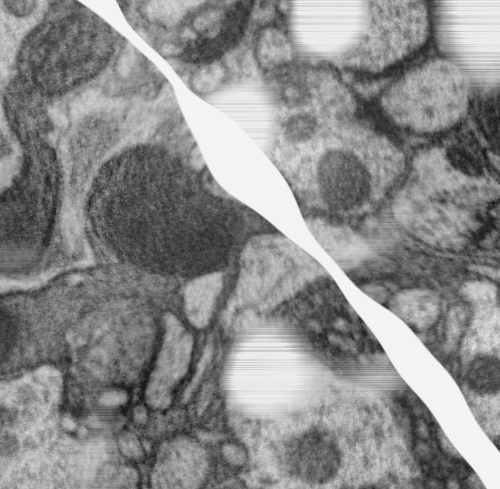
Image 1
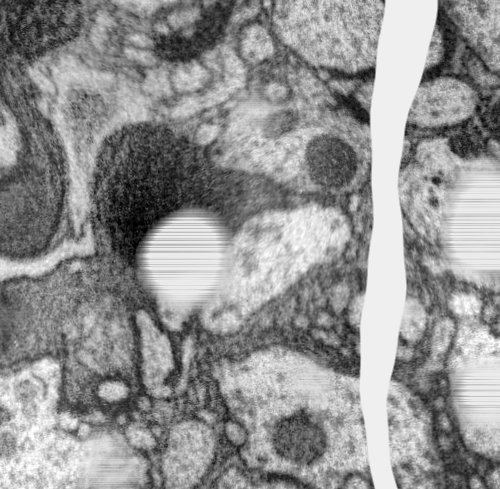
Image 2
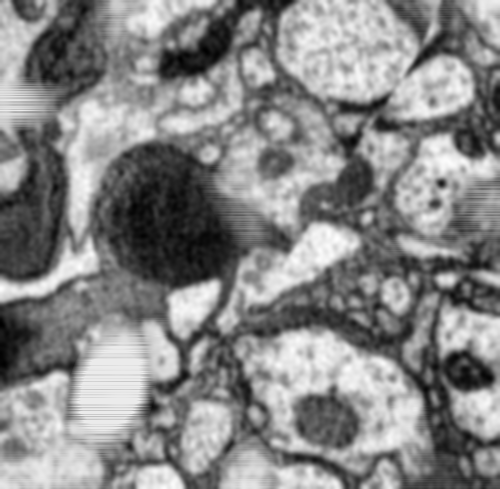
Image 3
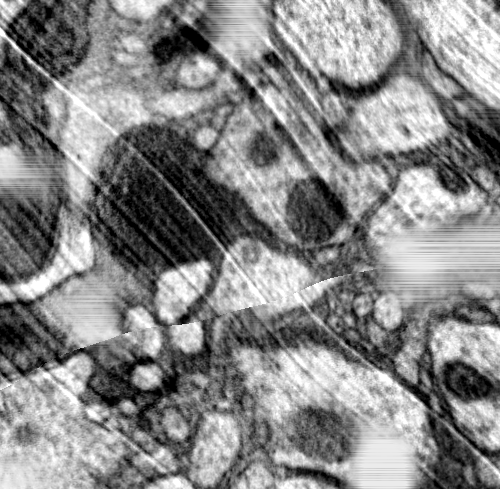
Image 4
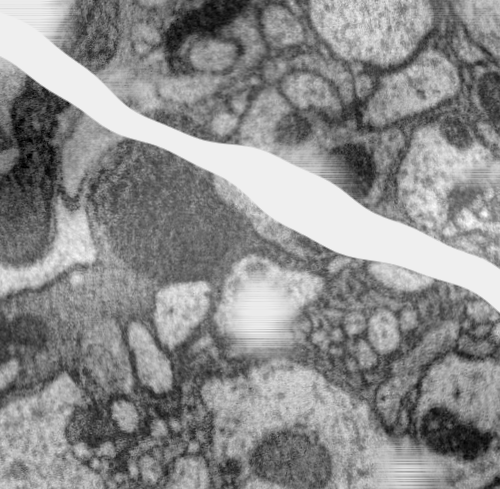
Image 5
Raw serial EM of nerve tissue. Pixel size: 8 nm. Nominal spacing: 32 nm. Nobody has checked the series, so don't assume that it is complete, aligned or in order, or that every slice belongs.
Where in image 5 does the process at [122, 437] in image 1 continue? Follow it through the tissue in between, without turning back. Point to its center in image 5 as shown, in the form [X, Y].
[151, 470]

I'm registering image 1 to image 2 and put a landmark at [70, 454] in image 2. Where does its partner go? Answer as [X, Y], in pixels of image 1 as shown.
[70, 455]

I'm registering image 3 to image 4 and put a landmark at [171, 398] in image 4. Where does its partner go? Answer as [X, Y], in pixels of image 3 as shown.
[144, 420]

